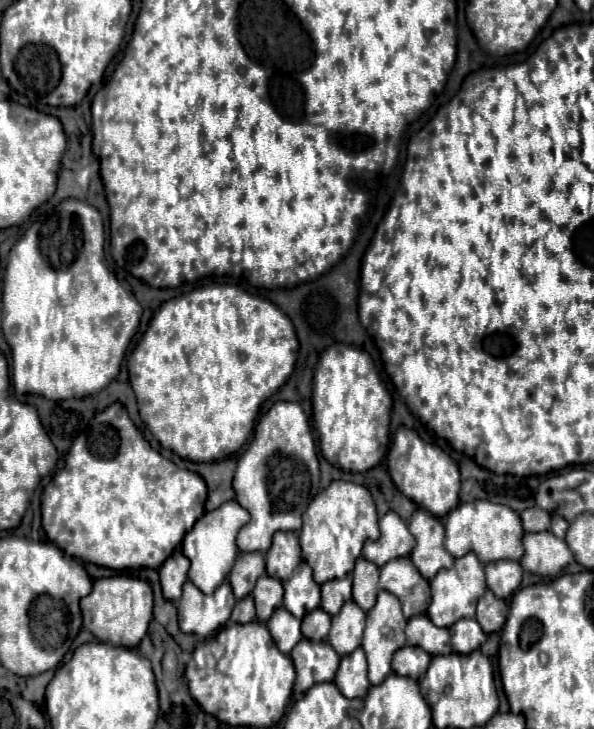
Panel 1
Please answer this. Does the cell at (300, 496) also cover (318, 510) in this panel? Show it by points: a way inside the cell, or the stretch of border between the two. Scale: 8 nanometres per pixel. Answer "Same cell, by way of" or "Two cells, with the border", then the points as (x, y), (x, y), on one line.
Two cells, with the border (299, 533), (299, 531), (302, 529), (303, 524), (302, 516), (304, 515), (304, 512), (308, 509), (310, 502), (319, 494), (320, 490)

